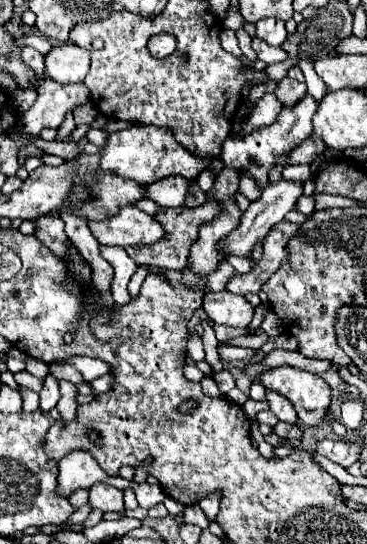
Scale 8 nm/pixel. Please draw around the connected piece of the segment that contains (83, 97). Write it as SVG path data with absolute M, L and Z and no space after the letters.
M41 78L39 96L35 104L19 114L19 124L23 132L29 134L39 134L45 128L59 128L65 114L81 104L87 104L89 98L89 88L81 84L57 84L51 78Z

